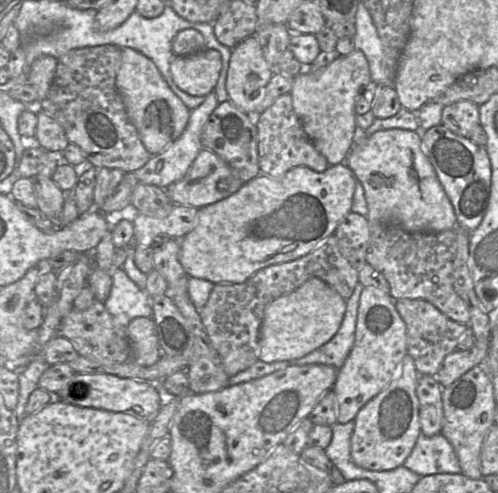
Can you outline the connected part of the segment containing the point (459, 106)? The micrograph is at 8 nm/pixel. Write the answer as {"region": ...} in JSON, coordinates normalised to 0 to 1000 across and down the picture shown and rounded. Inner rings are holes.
{"region":[[[924,203],[904,213],[894,213],[888,225],[888,254],[918,274],[942,278],[948,264],[964,254],[962,213],[942,203]]]}

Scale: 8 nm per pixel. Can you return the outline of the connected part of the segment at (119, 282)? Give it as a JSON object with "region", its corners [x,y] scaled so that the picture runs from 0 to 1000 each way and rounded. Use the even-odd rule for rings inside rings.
{"region":[[[245,544],[225,554],[225,584],[213,611],[215,631],[245,665],[275,643],[305,643],[303,602],[281,586]]]}

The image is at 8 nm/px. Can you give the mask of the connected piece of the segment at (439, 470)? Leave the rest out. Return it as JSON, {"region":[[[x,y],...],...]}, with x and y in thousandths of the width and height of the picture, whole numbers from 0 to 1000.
{"region":[[[843,878],[809,943],[843,966],[928,957],[910,903],[888,878],[867,886]]]}

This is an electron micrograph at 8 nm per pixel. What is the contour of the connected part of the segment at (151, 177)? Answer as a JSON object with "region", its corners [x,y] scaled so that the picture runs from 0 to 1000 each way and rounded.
{"region":[[[426,185],[412,197],[412,203],[404,213],[384,223],[378,249],[365,272],[323,310],[303,316],[299,327],[285,341],[265,349],[277,367],[333,383],[339,375],[365,363],[400,308],[408,302],[404,292],[404,272],[410,254],[438,211],[440,207],[436,205],[434,191]]]}

